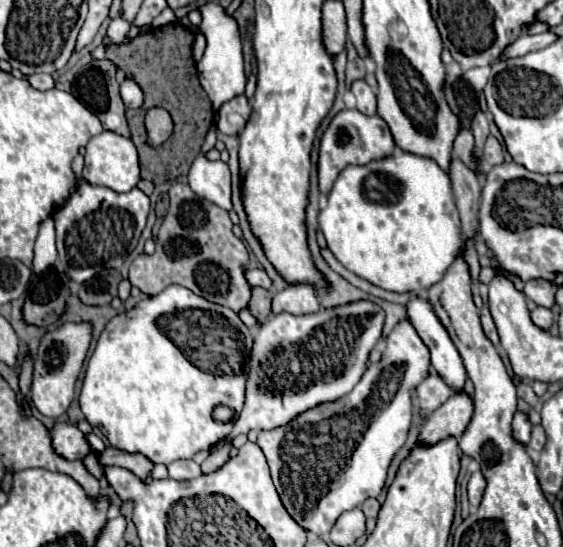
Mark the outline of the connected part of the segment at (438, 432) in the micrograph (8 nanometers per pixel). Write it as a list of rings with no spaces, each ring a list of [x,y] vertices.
[[[453,394],[443,406],[439,406],[423,424],[417,444],[433,446],[449,436],[459,438],[473,414],[473,400],[467,394]]]

